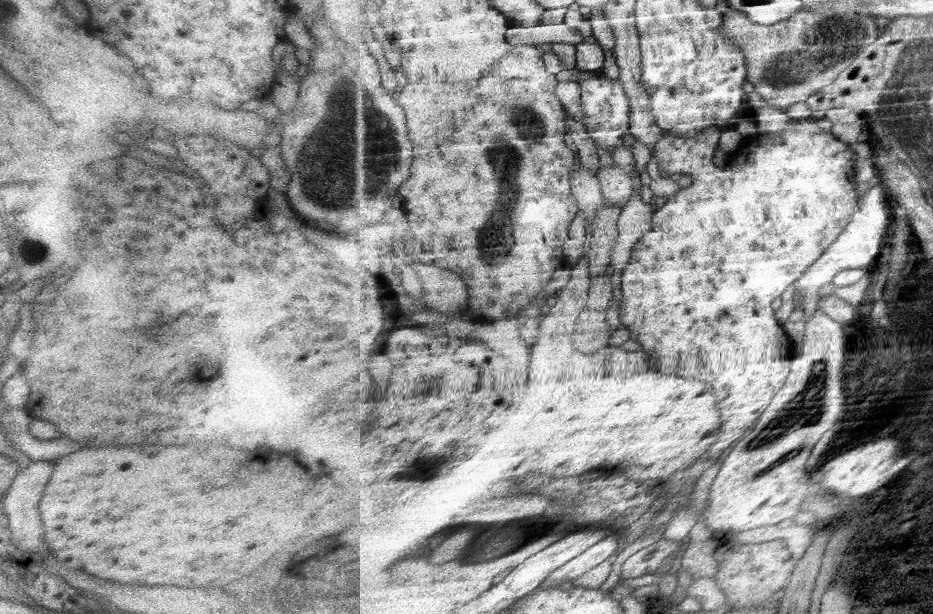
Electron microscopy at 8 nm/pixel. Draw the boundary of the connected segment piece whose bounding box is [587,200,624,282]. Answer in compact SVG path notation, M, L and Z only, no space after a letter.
M605 204L599 208L597 217L592 222L591 247L587 251L589 254L589 277L591 282L599 276L605 275L607 268L612 264L613 249L619 237L618 219L622 214L621 209L607 207Z

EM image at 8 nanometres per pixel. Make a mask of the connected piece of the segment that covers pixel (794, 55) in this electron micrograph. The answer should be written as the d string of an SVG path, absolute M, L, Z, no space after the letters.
M729 8L723 22L725 26L721 33L729 41L735 41L747 55L748 81L755 84L756 92L768 105L779 110L785 111L789 106L811 98L817 90L835 81L858 56L843 58L845 46L841 46L837 38L831 38L835 36L831 32L833 28L827 28L827 22L833 22L833 16L827 20L825 14L799 12L773 26L757 26L745 12Z

